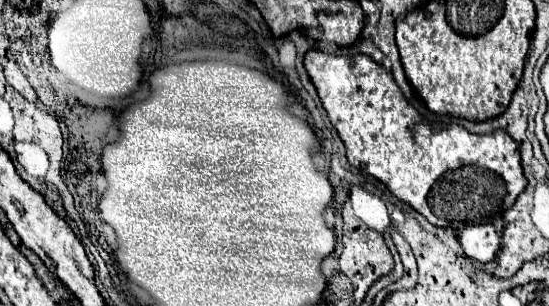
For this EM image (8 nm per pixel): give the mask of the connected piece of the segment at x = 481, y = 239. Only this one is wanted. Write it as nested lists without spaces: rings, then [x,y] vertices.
[[[492,223],[470,225],[460,233],[460,243],[470,259],[478,263],[488,263],[500,249],[500,235]]]

